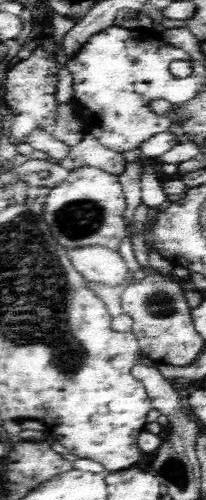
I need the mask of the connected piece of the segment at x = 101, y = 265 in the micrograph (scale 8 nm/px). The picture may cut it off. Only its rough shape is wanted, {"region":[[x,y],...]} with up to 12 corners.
{"region":[[101,245],[69,251],[85,285],[125,287],[119,251]]}

